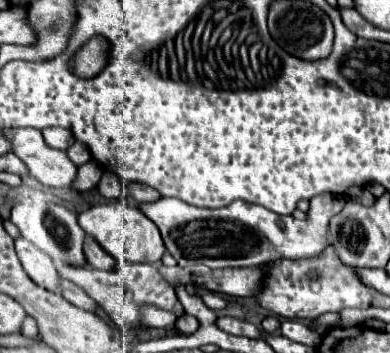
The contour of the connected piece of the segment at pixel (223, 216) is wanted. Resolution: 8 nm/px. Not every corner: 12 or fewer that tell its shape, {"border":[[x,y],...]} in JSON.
{"border":[[161,196],[137,208],[179,266],[245,268],[317,256],[341,196],[307,220],[235,200]]}

